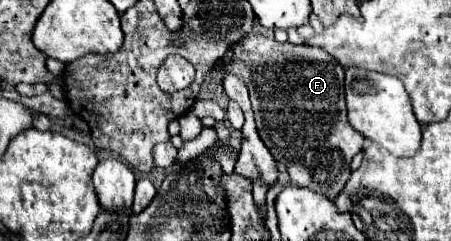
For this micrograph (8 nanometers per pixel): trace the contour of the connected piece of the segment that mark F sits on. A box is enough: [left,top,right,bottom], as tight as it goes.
[221,36,365,200]

